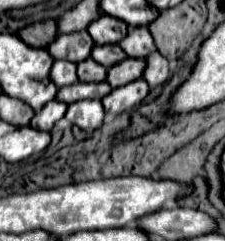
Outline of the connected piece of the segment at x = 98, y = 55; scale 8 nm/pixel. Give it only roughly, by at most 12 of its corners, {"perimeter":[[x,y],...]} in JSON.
{"perimeter":[[94,45],[90,57],[112,67],[126,57],[118,45]]}

